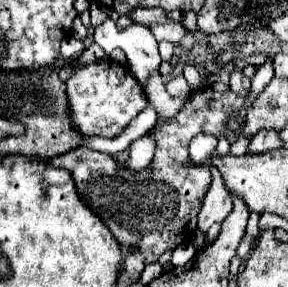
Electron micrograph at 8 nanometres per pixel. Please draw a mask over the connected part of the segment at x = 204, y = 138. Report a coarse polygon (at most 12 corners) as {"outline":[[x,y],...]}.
{"outline":[[200,133],[191,140],[189,157],[195,164],[216,167],[210,157],[218,139]]}

